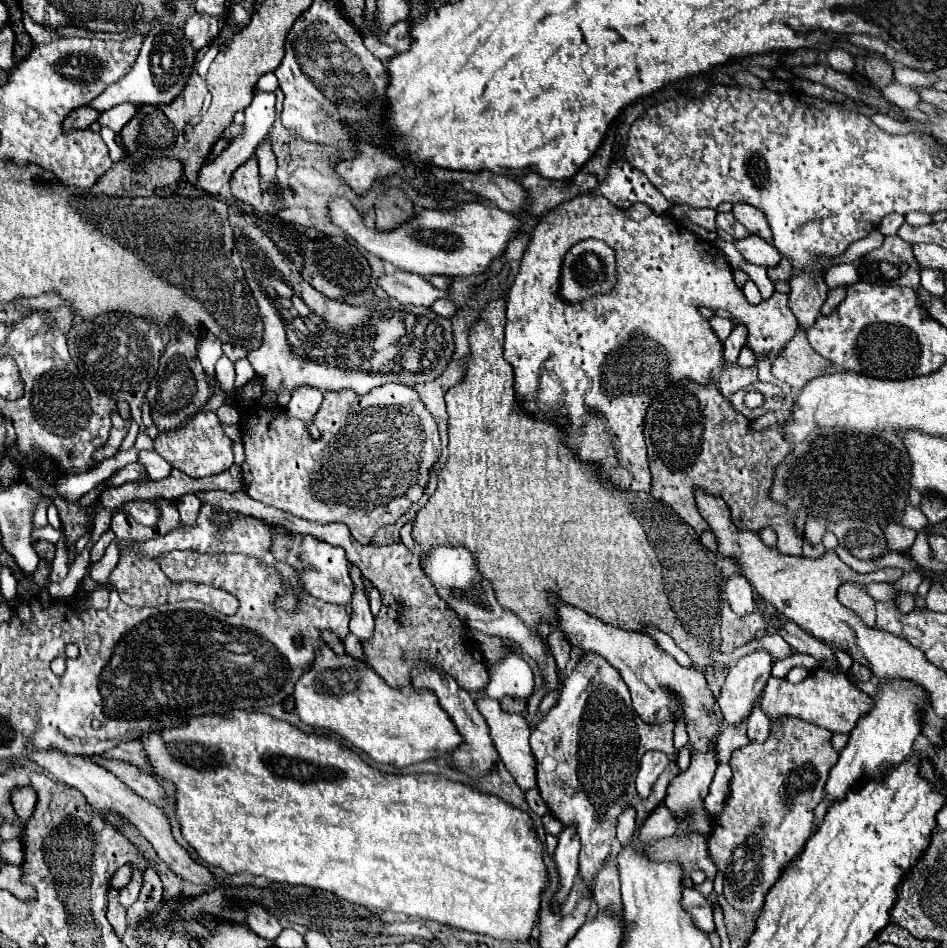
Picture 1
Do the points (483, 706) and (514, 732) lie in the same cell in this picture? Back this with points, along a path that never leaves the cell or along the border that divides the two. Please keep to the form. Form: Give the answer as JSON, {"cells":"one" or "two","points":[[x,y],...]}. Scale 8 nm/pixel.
{"cells":"one","points":[[504,731]]}

